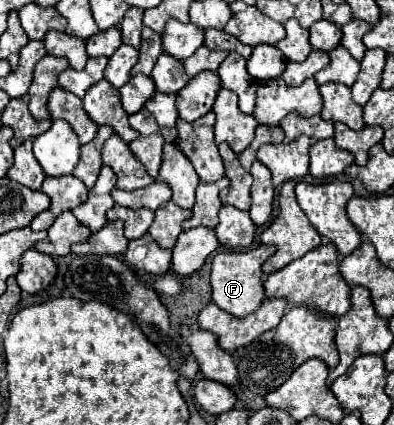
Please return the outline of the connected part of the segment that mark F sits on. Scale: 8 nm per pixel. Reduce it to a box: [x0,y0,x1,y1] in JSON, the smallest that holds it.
[211,245,275,317]

